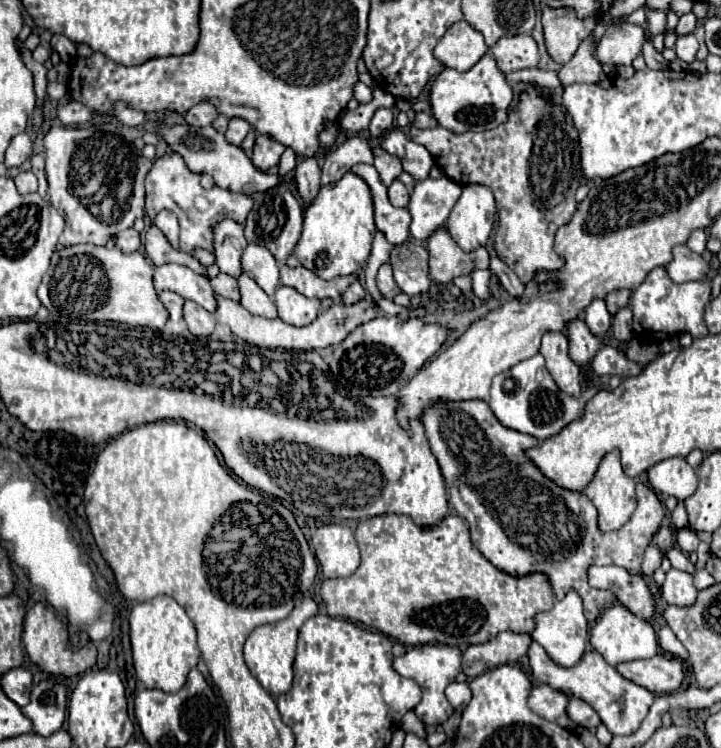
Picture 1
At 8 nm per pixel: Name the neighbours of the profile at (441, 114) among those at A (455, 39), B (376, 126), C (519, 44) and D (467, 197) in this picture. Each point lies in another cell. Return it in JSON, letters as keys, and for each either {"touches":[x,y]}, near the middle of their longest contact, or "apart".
{"A":{"touches":[469,68]},"B":"apart","C":{"touches":[496,63]},"D":"apart"}

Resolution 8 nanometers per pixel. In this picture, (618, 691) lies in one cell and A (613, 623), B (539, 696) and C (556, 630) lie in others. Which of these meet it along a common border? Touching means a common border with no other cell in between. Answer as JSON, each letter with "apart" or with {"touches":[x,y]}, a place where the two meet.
{"A":{"touches":[603,656]},"B":{"touches":[553,689]},"C":{"touches":[554,659]}}

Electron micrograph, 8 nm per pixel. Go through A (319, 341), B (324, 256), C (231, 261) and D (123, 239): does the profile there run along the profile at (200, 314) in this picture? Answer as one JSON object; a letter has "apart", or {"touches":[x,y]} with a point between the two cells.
{"A":{"touches":[214,316]},"B":"apart","C":"apart","D":"apart"}

